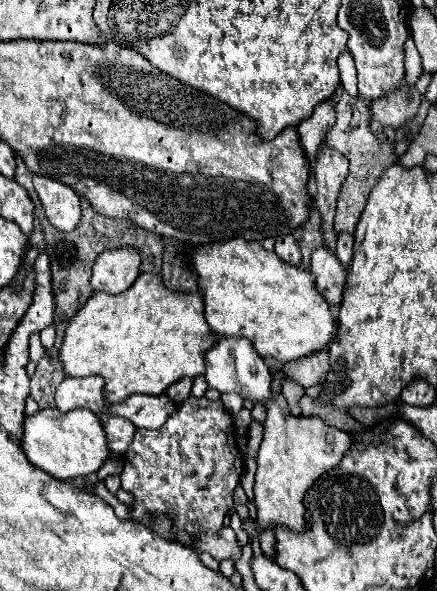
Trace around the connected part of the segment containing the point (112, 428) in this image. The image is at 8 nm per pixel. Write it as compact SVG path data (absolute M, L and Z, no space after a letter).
M110 416L104 422L104 432L106 432L106 440L108 440L108 450L112 454L124 454L126 448L130 446L132 438L134 438L134 424L118 418L118 416Z

